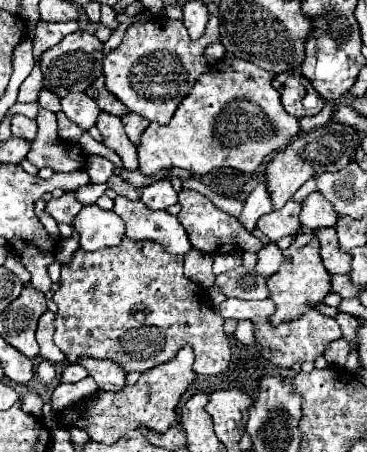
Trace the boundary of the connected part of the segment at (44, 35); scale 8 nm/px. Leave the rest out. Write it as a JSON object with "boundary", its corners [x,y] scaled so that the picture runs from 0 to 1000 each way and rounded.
{"boundary":[[[106,44],[101,53],[101,88],[90,93],[90,124],[112,124],[117,111],[128,111],[134,102],[150,102],[172,80],[204,71],[215,62],[215,49],[166,49],[166,53],[139,53],[123,44]]]}

